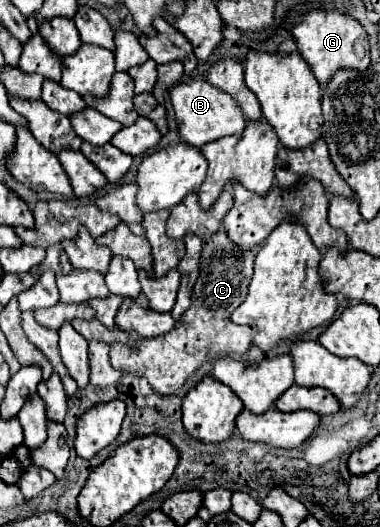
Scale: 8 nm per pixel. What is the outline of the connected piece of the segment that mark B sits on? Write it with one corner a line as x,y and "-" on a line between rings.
203,77
193,79
189,83
177,83
175,87
171,87
169,95
177,115
181,139
193,147
203,147
209,141
215,141
225,135
235,135
245,129
245,117
237,101
225,91
209,85

